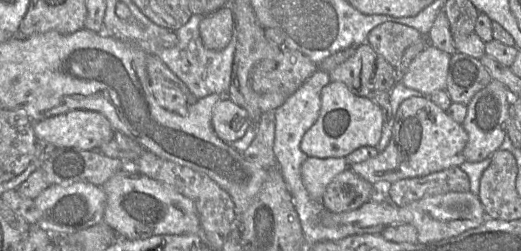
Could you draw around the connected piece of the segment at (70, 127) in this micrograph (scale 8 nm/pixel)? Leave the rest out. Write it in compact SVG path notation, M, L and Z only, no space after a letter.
M72 110L41 121L34 121L38 140L59 147L98 150L114 139L115 130L109 120L99 112Z

